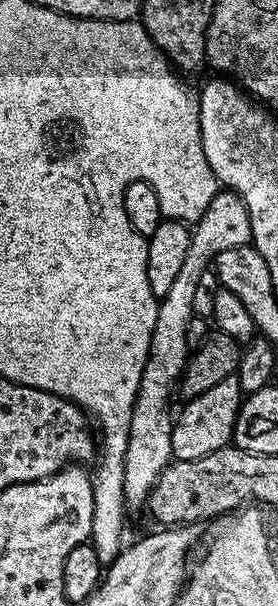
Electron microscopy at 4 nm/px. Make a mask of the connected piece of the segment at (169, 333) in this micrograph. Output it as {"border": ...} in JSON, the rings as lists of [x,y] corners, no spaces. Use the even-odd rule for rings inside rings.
{"border":[[[219,190],[212,198],[208,210],[202,215],[202,219],[193,225],[188,258],[184,258],[178,277],[168,289],[168,294],[164,294],[158,301],[156,330],[152,330],[152,346],[132,410],[128,454],[124,458],[124,498],[131,509],[138,508],[141,504],[143,507],[149,501],[154,483],[158,481],[162,471],[170,465],[174,454],[172,433],[174,433],[175,417],[172,412],[170,416],[170,395],[179,387],[182,372],[186,369],[186,361],[190,359],[191,350],[187,335],[189,323],[195,316],[192,298],[196,295],[196,282],[200,282],[200,274],[207,272],[213,265],[220,250],[244,246],[251,241],[252,222],[248,214],[248,206],[244,206],[237,192]]]}

